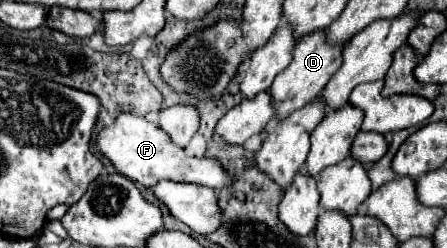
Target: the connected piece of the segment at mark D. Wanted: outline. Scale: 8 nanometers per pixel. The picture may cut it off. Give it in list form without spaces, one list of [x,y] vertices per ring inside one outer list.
[[[312,32],[310,36],[302,38],[292,52],[292,62],[274,78],[274,84],[270,86],[270,96],[272,96],[272,108],[274,108],[274,120],[282,122],[286,116],[290,116],[292,112],[300,110],[302,106],[306,106],[308,102],[312,102],[314,98],[318,98],[322,92],[322,88],[328,84],[330,76],[340,68],[342,64],[342,50],[344,46],[332,46],[326,44],[326,34],[320,32]]]

